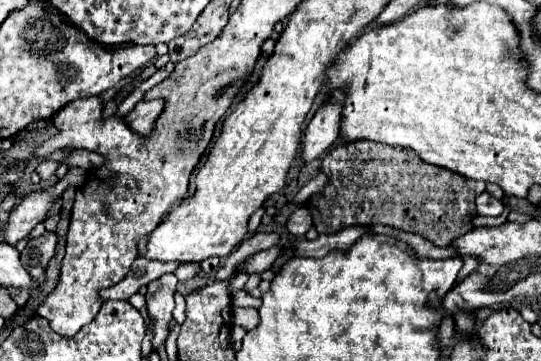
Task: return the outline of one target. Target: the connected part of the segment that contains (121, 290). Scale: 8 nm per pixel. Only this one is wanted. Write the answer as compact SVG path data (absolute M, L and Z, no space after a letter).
M138 256L126 274L122 282L110 288L100 290L102 302L106 300L128 300L132 294L136 294L142 286L148 286L152 280L160 278L166 272L174 272L180 264L178 262L148 262L146 258Z

